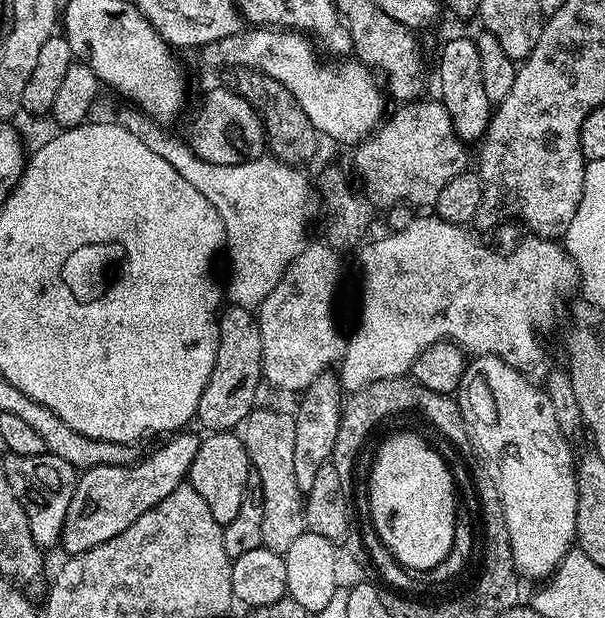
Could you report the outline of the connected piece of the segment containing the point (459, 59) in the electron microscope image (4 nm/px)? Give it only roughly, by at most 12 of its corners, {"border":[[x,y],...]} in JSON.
{"border":[[458,36],[438,56],[440,99],[456,134],[481,141],[492,105],[480,50]]}

